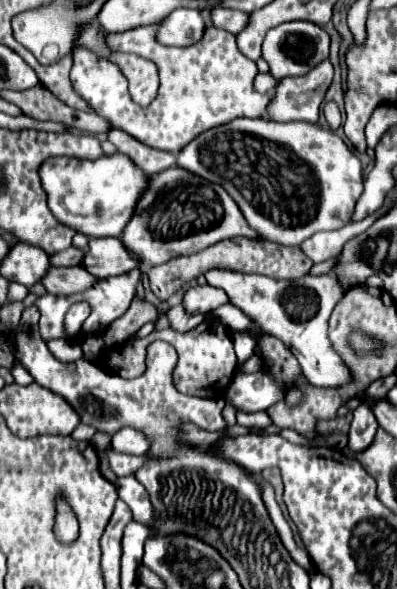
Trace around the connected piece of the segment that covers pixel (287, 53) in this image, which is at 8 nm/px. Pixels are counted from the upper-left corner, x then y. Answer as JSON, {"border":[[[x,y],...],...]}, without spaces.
{"border":[[[294,20],[268,30],[262,44],[262,58],[268,62],[270,74],[276,80],[282,80],[286,76],[302,76],[308,70],[312,70],[312,66],[316,66],[328,56],[328,48],[330,48],[330,36],[322,26]]]}

